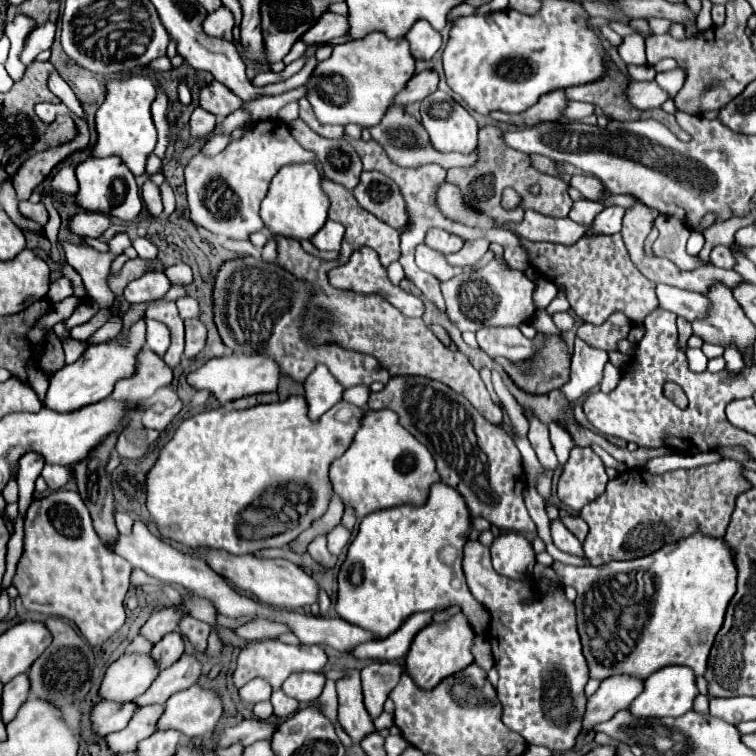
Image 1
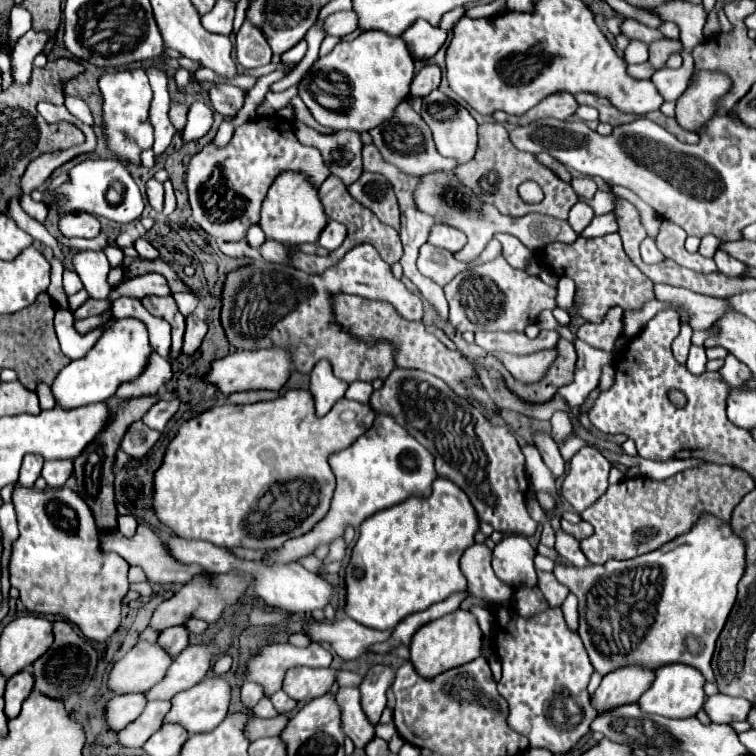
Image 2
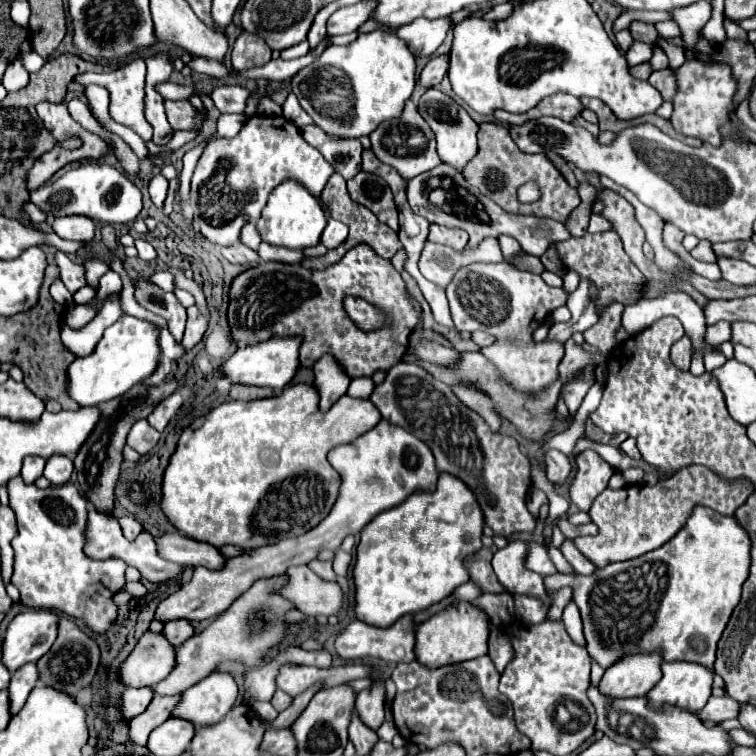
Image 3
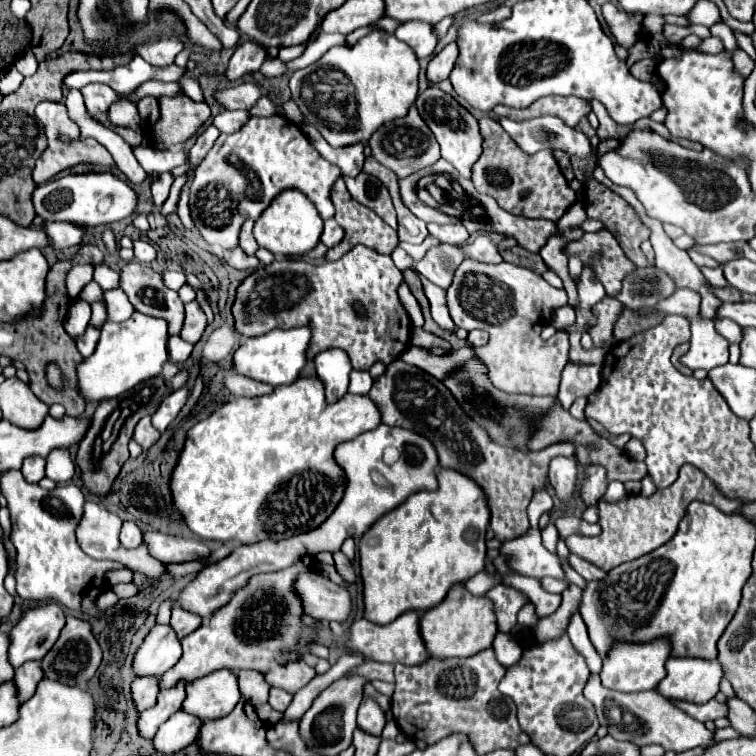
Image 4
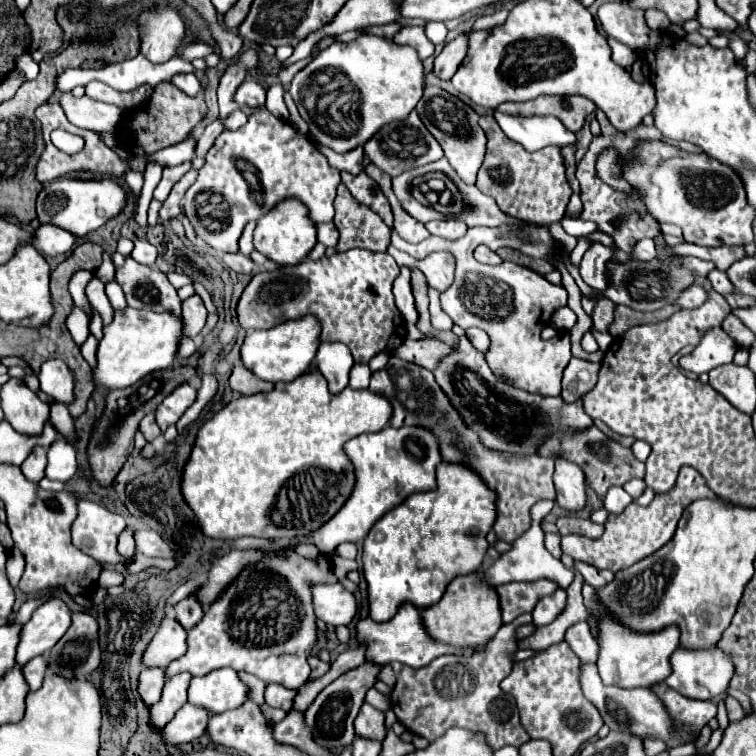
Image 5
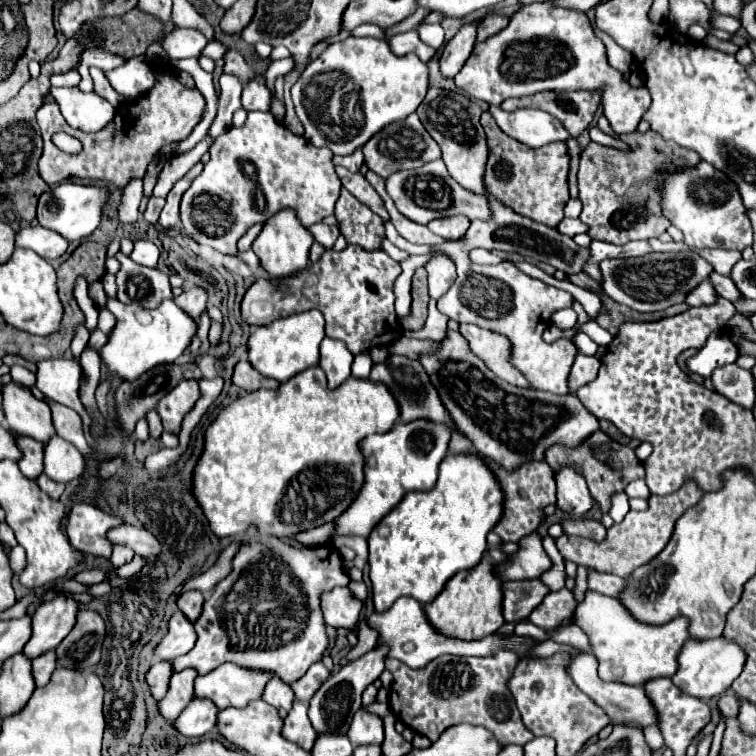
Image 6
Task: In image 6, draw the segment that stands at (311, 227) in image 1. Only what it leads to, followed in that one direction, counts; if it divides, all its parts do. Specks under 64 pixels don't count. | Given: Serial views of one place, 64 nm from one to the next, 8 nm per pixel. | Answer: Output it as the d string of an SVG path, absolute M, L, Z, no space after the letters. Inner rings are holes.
M282 208L280 212L276 212L276 216L270 216L264 222L260 234L252 244L252 250L258 254L262 268L268 272L270 278L282 278L300 272L308 264L308 250L312 244L314 236L308 228L304 228L304 224L300 224L296 212L292 212L292 208Z

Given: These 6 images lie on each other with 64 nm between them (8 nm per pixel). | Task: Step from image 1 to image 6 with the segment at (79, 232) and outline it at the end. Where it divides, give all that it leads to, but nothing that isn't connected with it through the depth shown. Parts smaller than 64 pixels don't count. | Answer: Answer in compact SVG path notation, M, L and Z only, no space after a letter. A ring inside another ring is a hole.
M28 226L28 228L22 228L18 232L16 246L18 248L30 248L36 254L40 254L42 258L54 260L66 252L68 240L64 240L64 236L60 236L58 232L52 232L48 228Z

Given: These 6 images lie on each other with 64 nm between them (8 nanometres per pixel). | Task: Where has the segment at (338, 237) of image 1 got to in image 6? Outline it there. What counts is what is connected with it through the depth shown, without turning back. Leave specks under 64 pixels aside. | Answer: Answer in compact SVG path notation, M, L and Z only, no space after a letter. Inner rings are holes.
M312 224L308 230L312 232L314 240L320 242L324 248L332 248L340 236L340 230L336 226L328 226L328 224Z

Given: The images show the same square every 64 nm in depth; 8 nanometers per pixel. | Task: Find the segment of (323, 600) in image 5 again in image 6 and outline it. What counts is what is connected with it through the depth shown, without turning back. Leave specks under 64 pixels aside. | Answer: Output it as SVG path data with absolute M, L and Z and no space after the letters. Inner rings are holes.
M334 588L320 596L324 622L334 628L354 628L362 602L348 588Z

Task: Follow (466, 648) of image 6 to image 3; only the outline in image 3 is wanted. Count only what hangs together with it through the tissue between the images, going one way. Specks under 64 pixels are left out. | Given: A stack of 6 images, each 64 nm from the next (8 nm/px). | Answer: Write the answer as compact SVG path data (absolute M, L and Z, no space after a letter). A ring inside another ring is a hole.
M410 616L400 618L390 628L376 628L376 626L368 626L368 624L360 622L360 620L354 620L344 630L340 630L336 634L334 646L336 646L336 652L344 660L350 660L350 662L364 658L364 656L382 658L388 662L412 662L412 660L416 660L416 656L414 656L414 628L412 628Z

